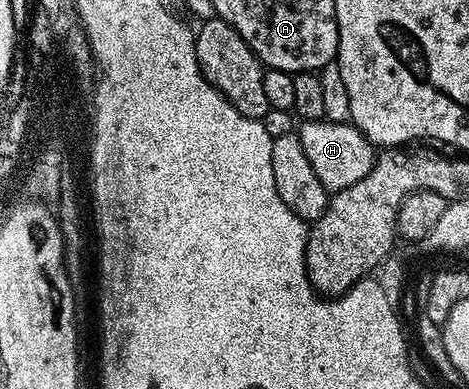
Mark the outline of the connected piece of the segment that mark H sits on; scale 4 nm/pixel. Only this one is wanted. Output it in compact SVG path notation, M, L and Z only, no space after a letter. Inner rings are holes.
M301 121L295 132L303 143L303 155L307 155L319 183L330 195L359 183L377 162L378 150L349 121Z

